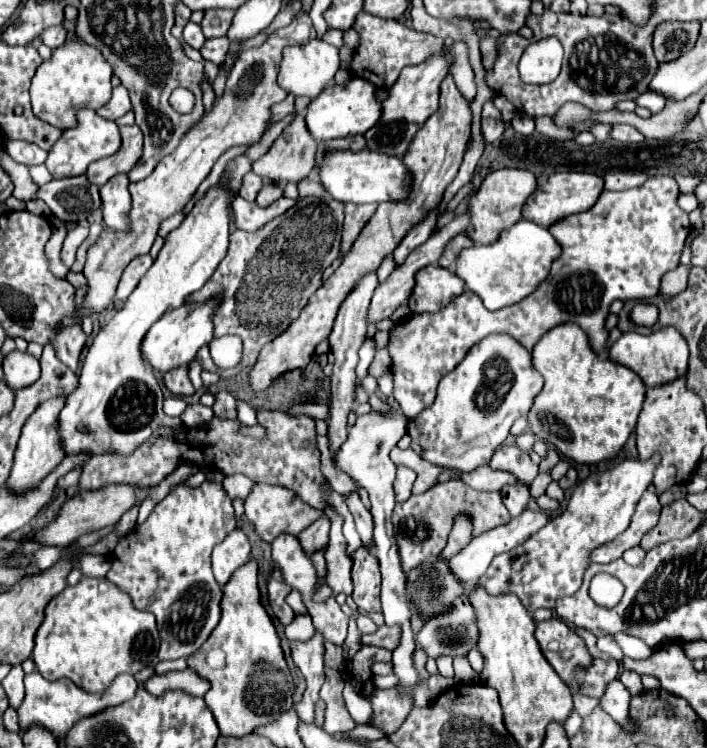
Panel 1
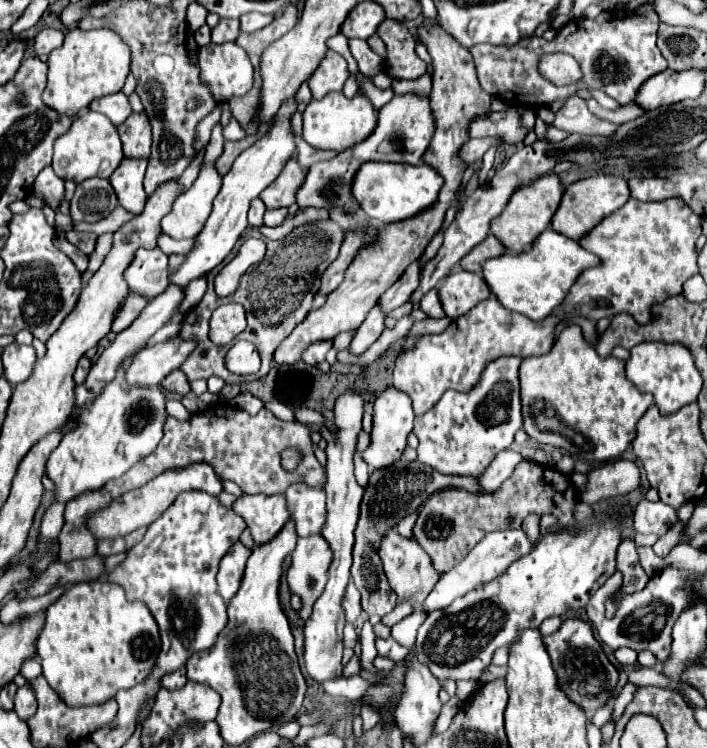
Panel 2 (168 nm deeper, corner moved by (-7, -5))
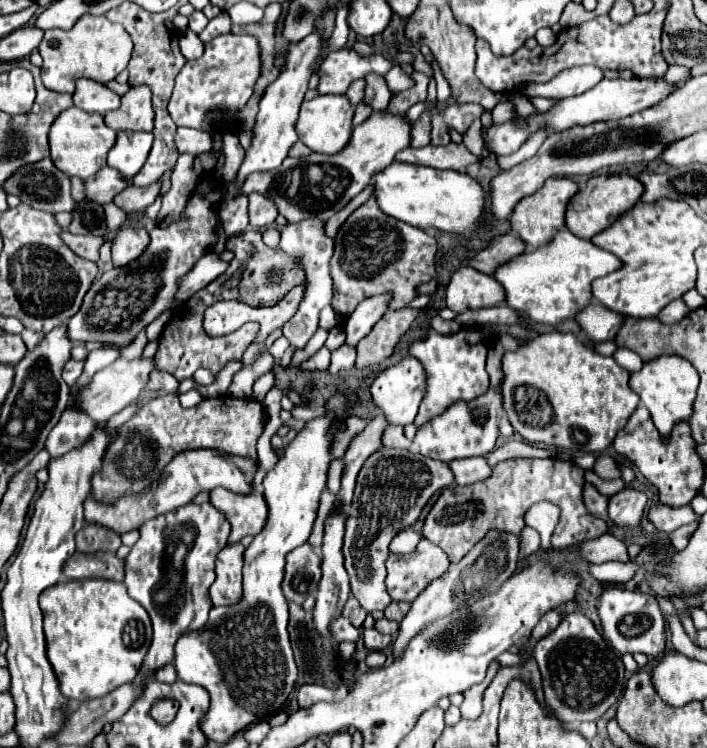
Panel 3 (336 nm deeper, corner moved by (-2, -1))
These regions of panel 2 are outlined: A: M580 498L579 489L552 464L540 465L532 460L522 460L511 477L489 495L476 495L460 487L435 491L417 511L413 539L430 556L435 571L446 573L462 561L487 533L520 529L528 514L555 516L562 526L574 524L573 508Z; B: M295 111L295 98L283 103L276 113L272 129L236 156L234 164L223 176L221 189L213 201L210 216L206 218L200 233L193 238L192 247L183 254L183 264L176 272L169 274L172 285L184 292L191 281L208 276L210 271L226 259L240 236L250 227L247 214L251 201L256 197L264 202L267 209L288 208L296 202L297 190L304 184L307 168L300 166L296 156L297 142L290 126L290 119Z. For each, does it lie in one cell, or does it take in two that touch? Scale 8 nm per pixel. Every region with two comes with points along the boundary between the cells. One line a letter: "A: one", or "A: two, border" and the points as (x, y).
A: one
B: two, border (295, 155), (283, 165), (279, 174), (259, 196)

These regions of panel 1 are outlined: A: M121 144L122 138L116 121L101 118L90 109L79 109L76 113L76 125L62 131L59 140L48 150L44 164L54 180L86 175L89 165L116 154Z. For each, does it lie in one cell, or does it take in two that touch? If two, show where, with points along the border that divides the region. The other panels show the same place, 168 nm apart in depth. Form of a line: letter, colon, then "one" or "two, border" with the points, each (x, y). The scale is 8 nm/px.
A: one

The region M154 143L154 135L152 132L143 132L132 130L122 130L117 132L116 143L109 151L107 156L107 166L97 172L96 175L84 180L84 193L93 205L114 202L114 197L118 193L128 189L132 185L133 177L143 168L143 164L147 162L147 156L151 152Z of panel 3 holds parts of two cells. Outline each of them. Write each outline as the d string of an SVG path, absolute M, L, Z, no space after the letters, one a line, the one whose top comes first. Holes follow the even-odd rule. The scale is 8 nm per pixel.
M132 130L117 132L116 143L107 156L107 166L120 172L126 180L132 181L147 162L153 143L152 132L132 132Z
M104 166L96 175L84 180L84 193L93 205L114 202L114 197L118 193L128 189L132 182L126 180L120 172L114 168Z

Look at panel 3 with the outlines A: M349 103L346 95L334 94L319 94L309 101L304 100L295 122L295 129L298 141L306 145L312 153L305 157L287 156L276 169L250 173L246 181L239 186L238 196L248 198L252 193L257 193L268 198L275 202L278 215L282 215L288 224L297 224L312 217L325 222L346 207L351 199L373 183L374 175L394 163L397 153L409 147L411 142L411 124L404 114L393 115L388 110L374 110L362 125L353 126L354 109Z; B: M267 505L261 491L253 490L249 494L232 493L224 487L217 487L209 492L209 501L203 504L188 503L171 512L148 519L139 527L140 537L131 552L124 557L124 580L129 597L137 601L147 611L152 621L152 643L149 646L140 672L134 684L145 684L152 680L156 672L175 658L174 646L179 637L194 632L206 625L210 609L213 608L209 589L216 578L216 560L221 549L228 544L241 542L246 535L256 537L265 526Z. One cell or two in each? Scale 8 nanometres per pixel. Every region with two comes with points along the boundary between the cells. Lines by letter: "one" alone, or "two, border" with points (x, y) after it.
A: two, border (353, 126), (349, 140), (337, 152), (331, 154), (312, 152)
B: two, border (207, 502), (210, 502), (224, 515), (229, 526), (228, 543)

